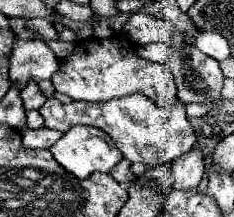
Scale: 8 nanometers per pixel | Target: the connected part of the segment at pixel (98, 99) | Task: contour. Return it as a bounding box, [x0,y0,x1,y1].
[51,37,177,107]

